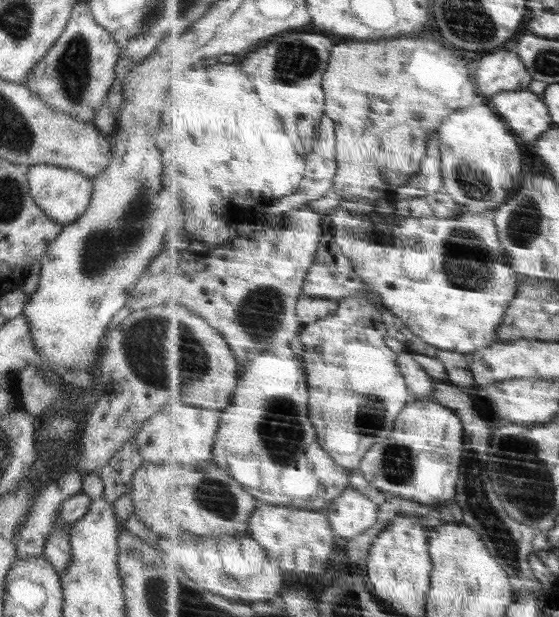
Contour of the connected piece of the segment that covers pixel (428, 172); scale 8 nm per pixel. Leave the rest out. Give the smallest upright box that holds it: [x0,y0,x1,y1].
[400,134,445,198]

